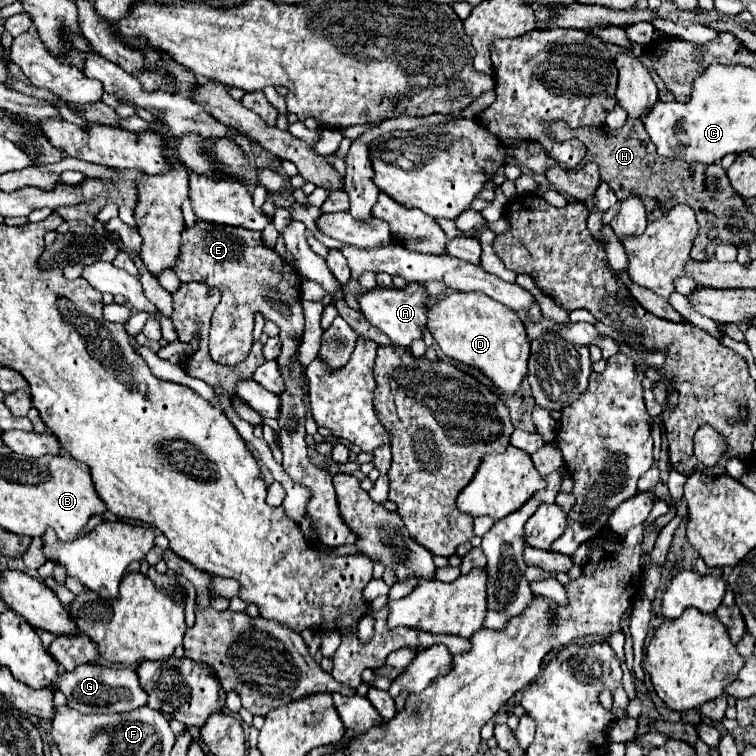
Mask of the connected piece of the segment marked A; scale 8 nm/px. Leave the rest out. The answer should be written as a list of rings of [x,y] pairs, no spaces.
[[[410,282],[404,288],[380,288],[380,290],[368,290],[364,296],[360,296],[360,310],[362,314],[380,328],[396,346],[412,346],[414,340],[424,338],[424,330],[428,326],[428,292],[424,284]]]

